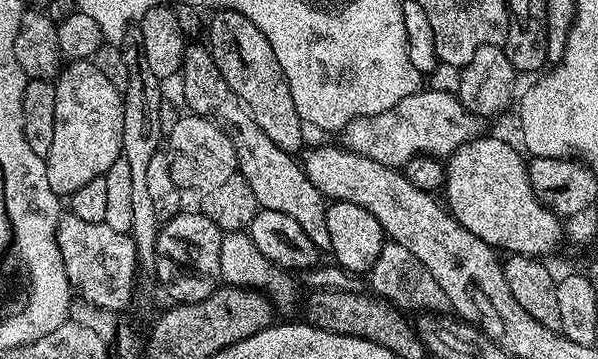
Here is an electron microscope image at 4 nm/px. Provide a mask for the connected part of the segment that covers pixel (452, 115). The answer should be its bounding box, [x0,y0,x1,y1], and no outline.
[340,87,483,170]

